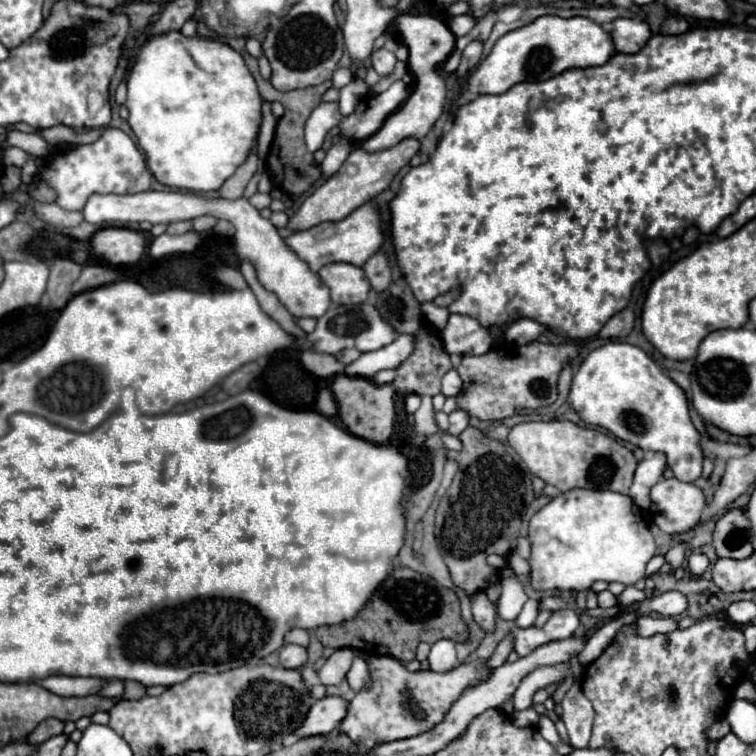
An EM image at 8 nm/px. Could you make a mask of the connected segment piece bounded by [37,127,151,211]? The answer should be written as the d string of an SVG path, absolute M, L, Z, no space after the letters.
M105 127L101 137L89 145L77 145L67 151L53 151L45 157L39 171L39 181L55 189L57 205L65 211L81 211L87 197L93 193L139 193L151 185L151 171L147 171L145 157L135 147L131 137L115 127Z

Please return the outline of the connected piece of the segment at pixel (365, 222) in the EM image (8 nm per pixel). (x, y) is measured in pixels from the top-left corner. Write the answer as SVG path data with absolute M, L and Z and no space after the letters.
M369 201L363 207L355 209L349 217L335 221L335 223L321 223L317 227L311 227L307 231L297 231L283 239L289 249L297 253L299 259L303 259L311 271L319 271L323 265L329 263L351 263L361 267L371 255L379 251L383 245L383 233L379 227L379 211Z

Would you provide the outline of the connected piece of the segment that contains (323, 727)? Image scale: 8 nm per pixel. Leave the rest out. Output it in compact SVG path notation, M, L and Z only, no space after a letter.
M325 697L311 705L307 717L303 719L303 725L295 729L295 737L315 737L315 735L327 735L333 729L339 727L341 719L347 713L347 703L341 697Z

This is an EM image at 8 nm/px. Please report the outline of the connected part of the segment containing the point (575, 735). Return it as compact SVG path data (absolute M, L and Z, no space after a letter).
M573 685L567 695L561 701L563 707L563 723L569 731L571 745L575 749L585 749L589 747L589 737L591 737L591 725L593 725L593 707L589 699L583 695L579 685Z

